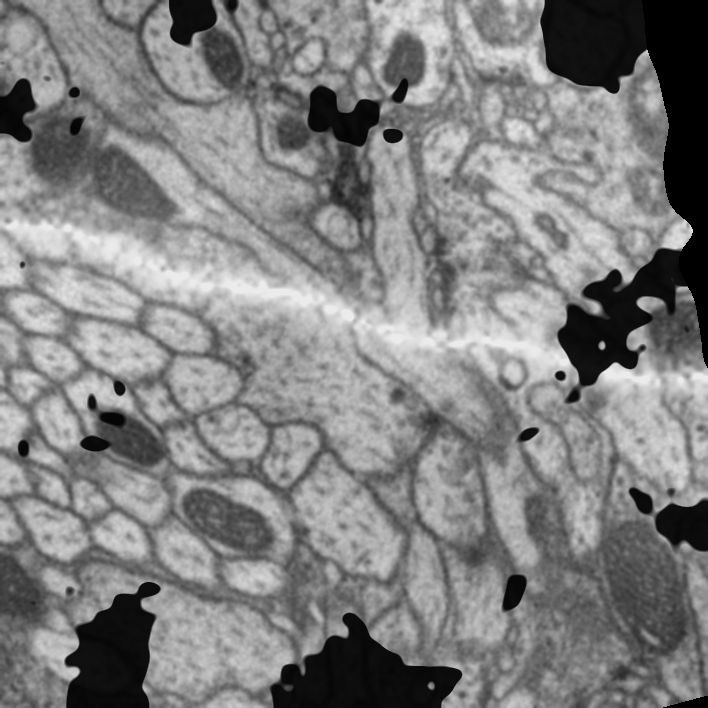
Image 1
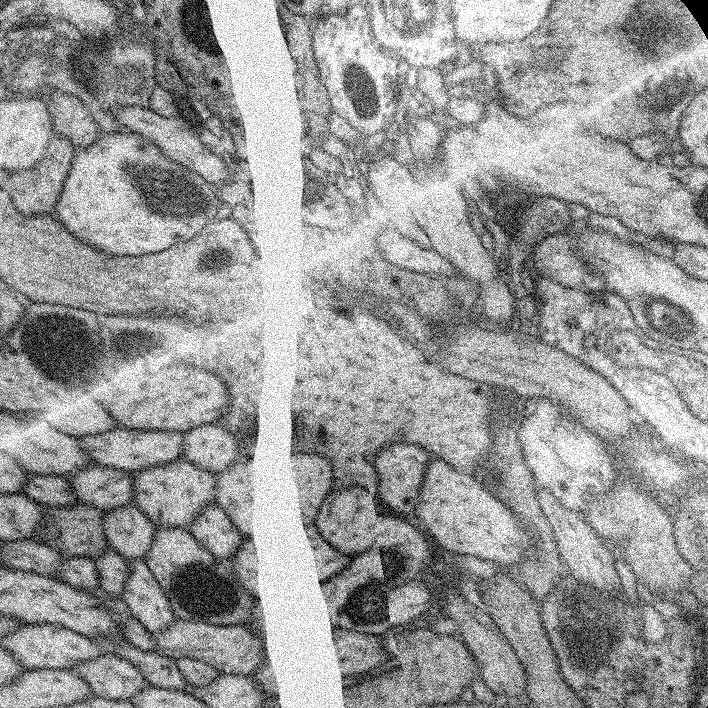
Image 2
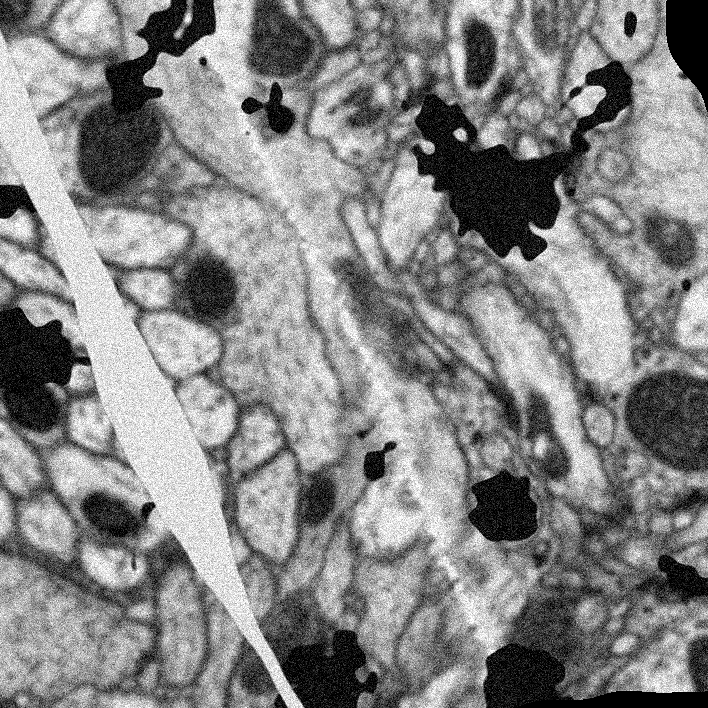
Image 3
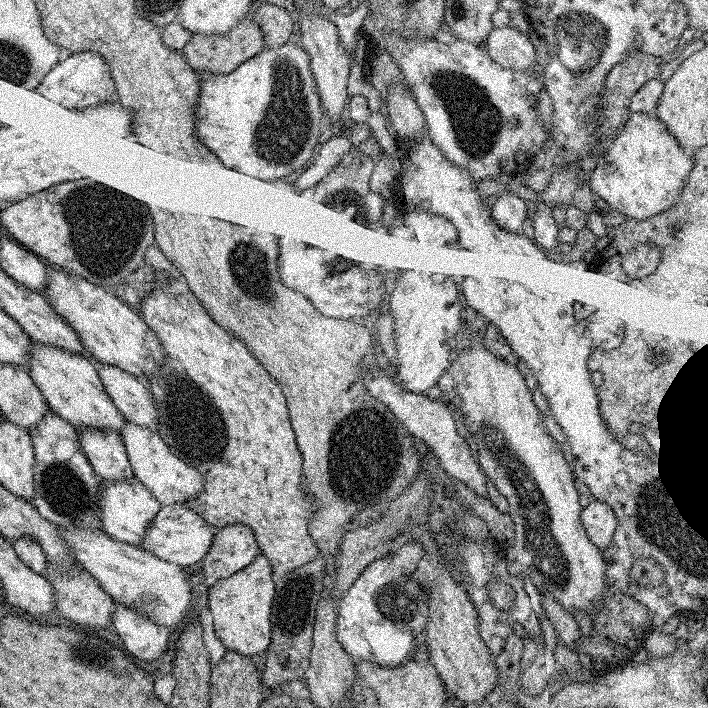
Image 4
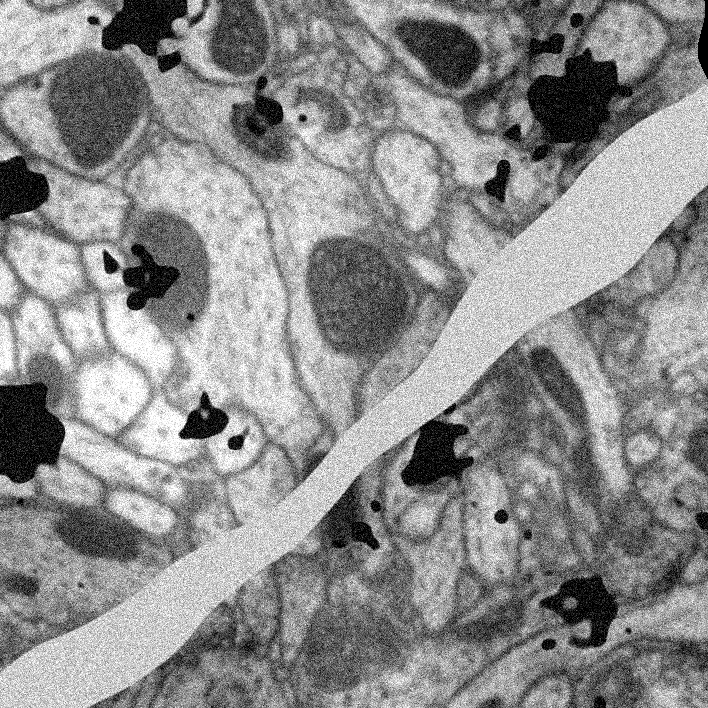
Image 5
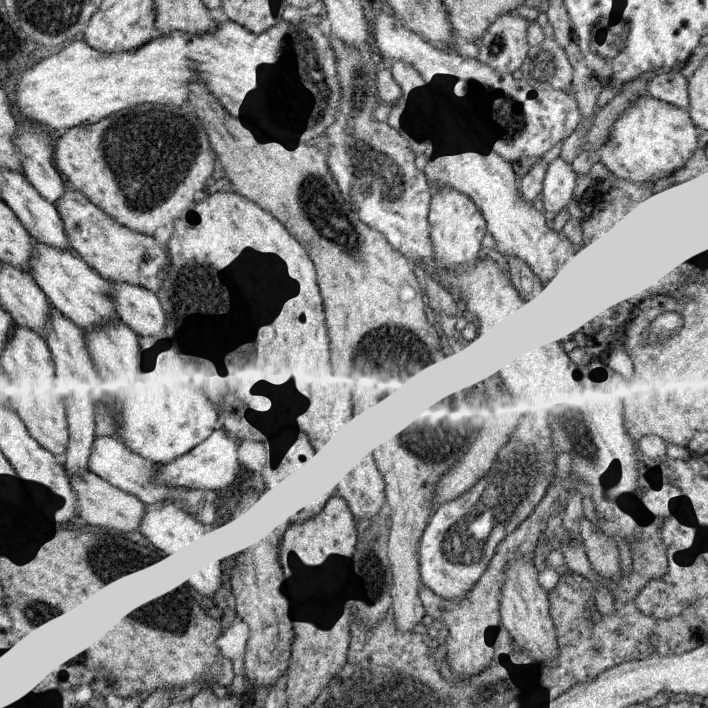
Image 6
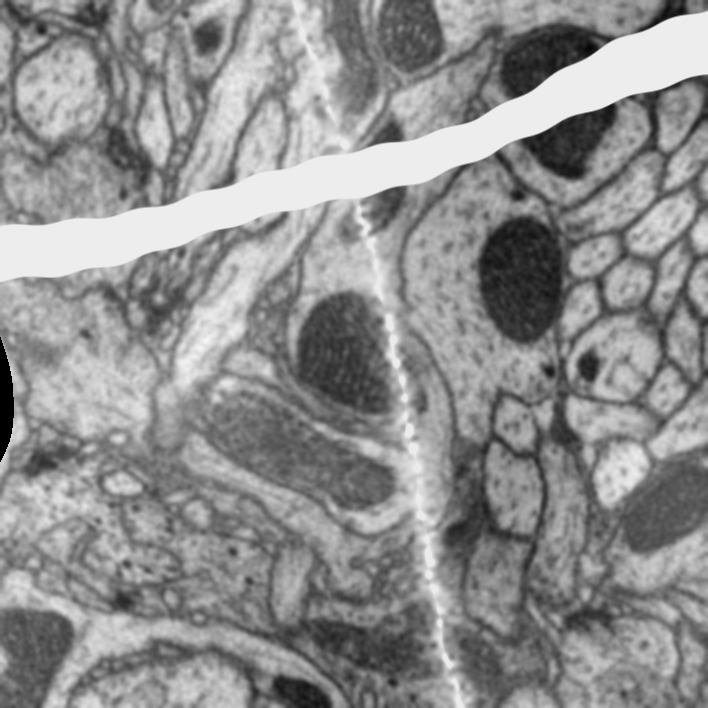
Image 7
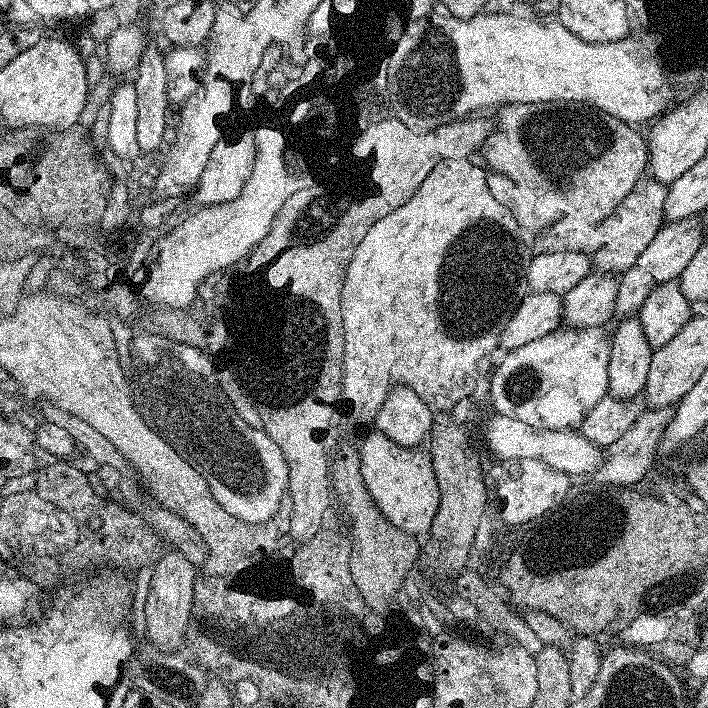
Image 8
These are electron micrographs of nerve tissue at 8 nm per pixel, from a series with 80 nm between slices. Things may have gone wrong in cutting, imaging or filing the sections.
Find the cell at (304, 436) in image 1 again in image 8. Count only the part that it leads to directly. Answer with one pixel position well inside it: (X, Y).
(404, 418)

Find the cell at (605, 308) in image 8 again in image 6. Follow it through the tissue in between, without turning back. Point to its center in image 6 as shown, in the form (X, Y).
(115, 351)

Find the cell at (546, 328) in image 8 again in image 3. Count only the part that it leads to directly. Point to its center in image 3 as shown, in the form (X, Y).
(183, 348)

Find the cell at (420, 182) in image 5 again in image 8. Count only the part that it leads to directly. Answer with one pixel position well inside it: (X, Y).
(230, 162)

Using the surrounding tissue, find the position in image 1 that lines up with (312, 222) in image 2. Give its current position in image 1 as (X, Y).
(289, 164)

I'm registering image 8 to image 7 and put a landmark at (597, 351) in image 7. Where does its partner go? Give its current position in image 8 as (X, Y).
(533, 375)

